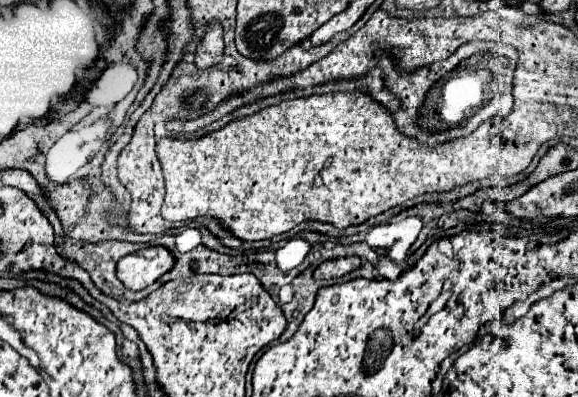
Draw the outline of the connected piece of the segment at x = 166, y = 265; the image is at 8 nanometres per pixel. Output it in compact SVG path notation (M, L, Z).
M162 246L142 248L130 256L118 260L116 278L132 292L138 292L152 282L156 282L162 274L166 274L174 266L172 254Z

